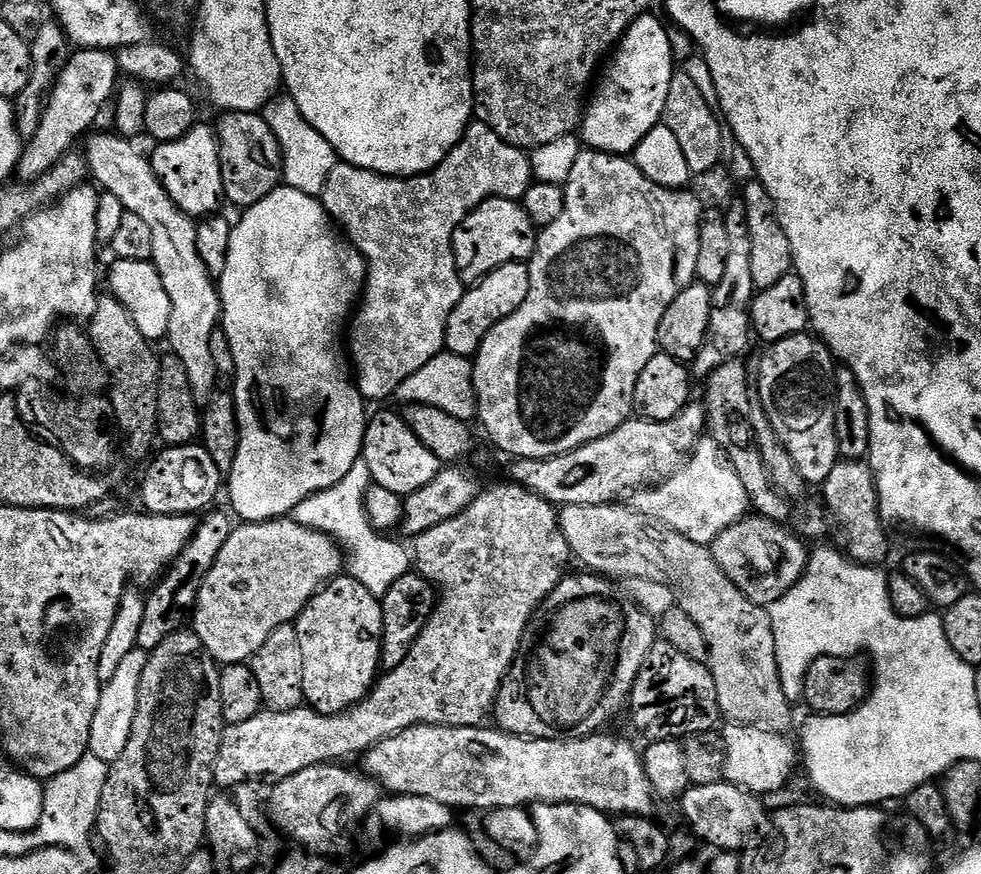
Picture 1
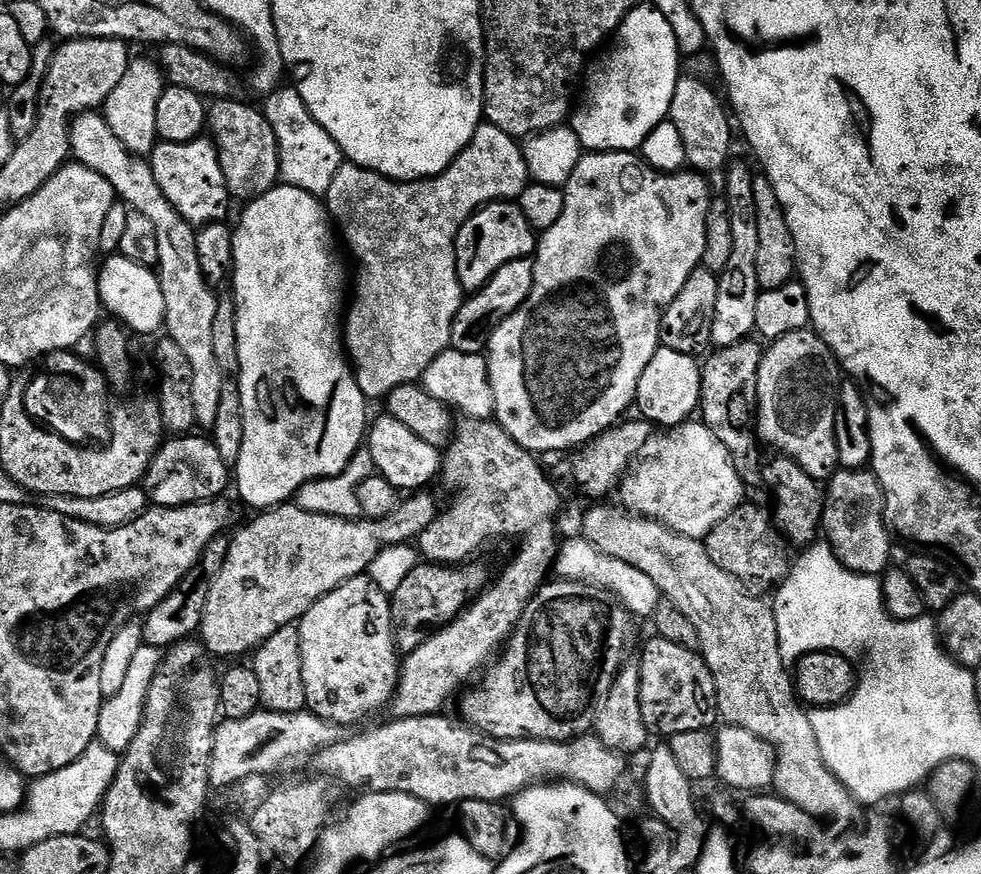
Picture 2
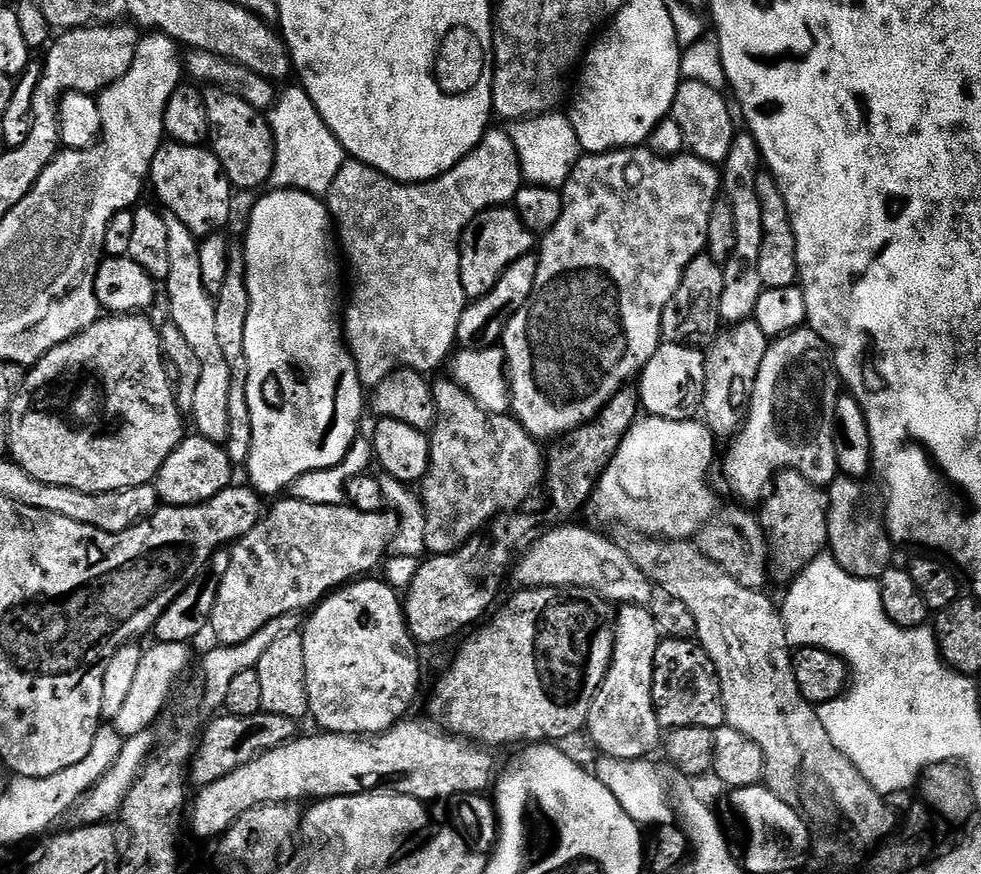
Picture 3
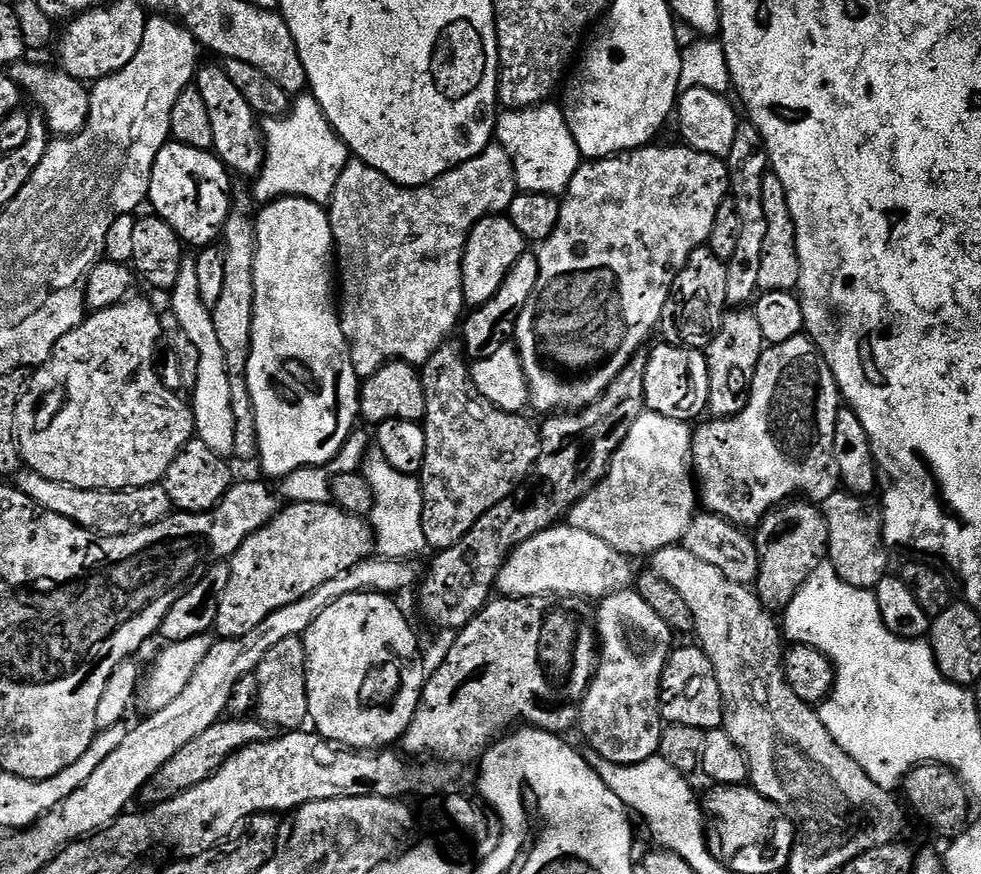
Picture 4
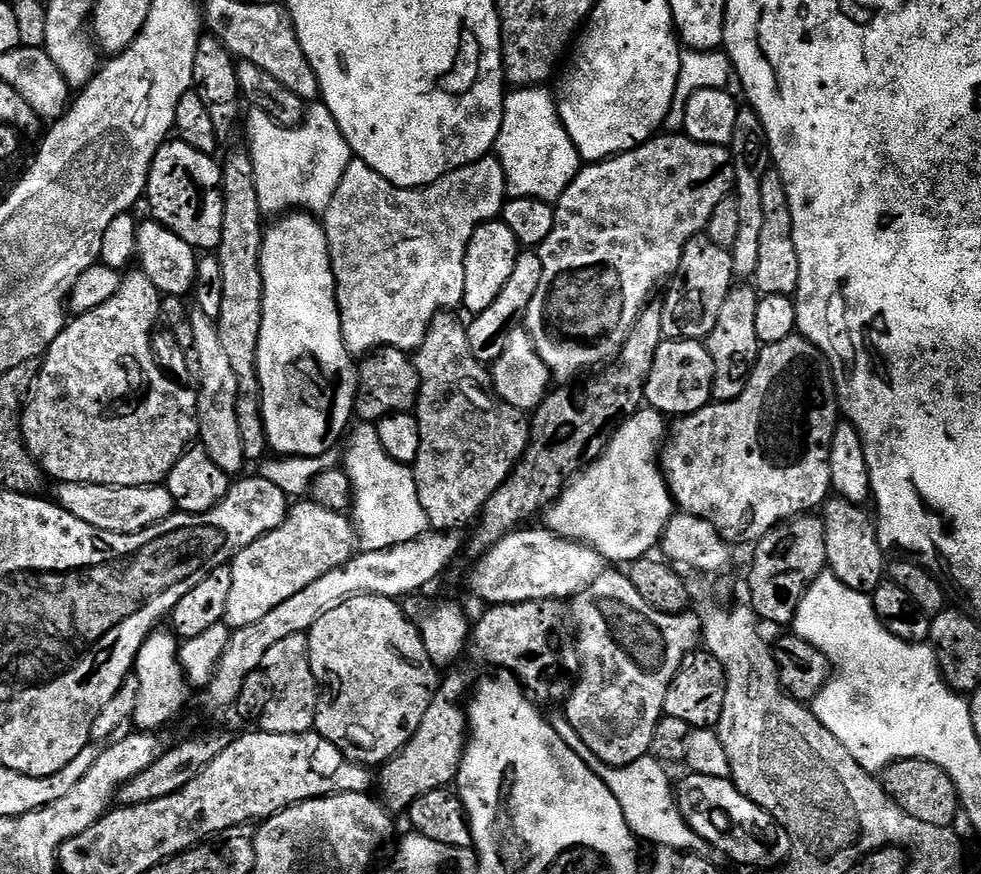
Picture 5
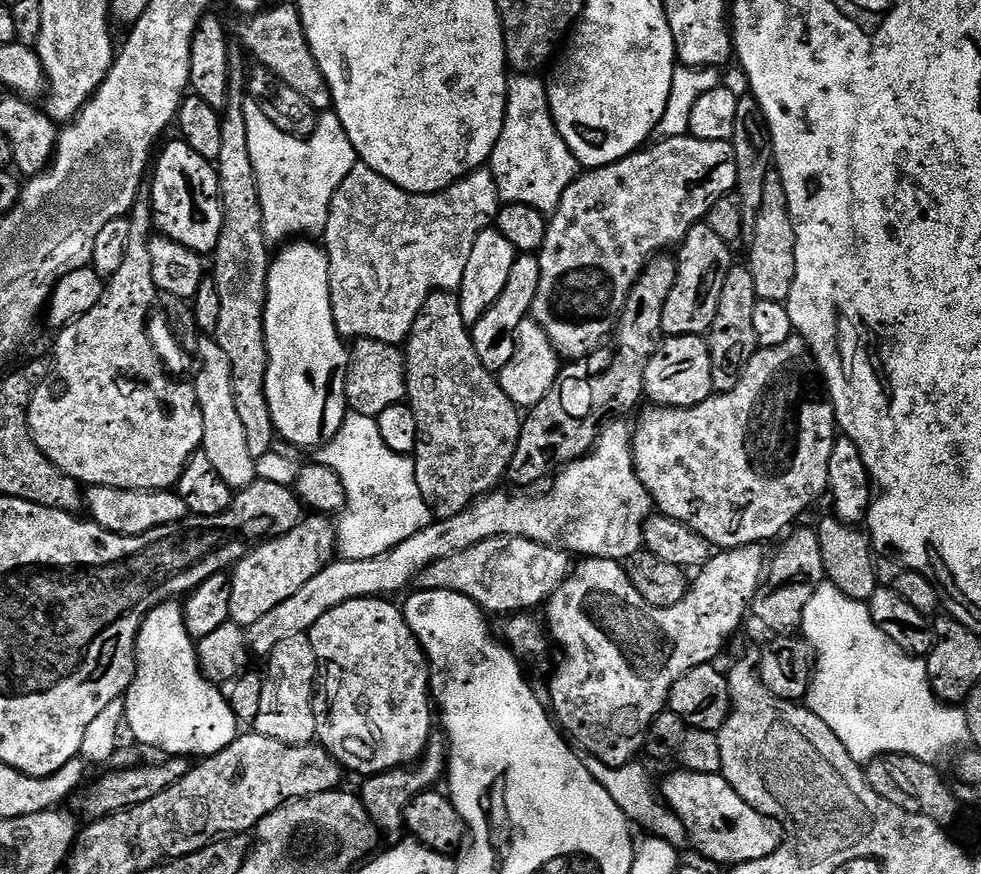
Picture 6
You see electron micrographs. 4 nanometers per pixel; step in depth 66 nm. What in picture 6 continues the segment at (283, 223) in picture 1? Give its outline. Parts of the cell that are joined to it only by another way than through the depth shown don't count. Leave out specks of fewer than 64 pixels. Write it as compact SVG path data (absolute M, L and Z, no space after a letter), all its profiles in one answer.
M296 238L291 242L285 243L279 249L280 252L271 257L268 266L268 297L264 307L264 337L266 338L266 350L268 351L268 369L266 370L266 402L270 402L270 418L274 418L276 435L281 441L285 440L288 444L293 444L296 448L319 449L325 442L332 440L334 434L342 426L344 417L348 415L350 409L346 398L346 380L348 378L348 357L349 349L345 341L338 334L334 314L332 313L332 303L330 302L330 278L328 277L328 253L319 243L311 244L311 239Z

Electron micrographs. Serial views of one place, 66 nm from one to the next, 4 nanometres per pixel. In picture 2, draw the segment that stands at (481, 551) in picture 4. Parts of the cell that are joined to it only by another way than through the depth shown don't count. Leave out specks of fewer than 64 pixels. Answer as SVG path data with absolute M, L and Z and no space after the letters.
M420 562L394 590L392 601L392 633L396 639L396 650L407 654L418 650L426 642L430 633L444 628L488 587L488 568L477 562L465 562L455 566Z

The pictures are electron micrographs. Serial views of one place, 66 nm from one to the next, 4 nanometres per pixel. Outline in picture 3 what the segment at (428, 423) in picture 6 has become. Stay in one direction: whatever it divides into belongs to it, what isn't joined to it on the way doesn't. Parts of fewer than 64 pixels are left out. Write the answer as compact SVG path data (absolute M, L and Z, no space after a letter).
M445 378L445 380L435 381L435 383L432 384L432 397L434 398L434 406L436 407L436 424L430 429L430 458L432 459L432 463L428 465L428 472L422 481L422 487L424 487L424 492L422 491L422 503L424 506L424 517L426 518L426 542L424 546L431 555L441 556L447 552L453 552L455 548L461 548L474 533L480 531L485 524L490 523L495 516L527 505L524 503L531 498L532 491L534 491L535 488L539 489L546 479L546 460L542 455L541 445L537 442L536 438L529 435L517 420L508 414L485 411L484 408L473 402L471 398L457 386L455 380Z

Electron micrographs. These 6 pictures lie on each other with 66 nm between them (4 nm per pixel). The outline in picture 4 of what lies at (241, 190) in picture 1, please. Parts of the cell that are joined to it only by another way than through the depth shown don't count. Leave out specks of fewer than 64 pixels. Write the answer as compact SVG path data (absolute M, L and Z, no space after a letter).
M208 64L205 68L203 65L194 77L194 86L198 94L202 94L206 111L210 114L210 127L214 133L211 151L224 163L229 173L237 177L259 176L264 165L264 129L258 123L258 117L250 102L242 98L238 86L230 82L227 71L221 65L220 68L216 64Z

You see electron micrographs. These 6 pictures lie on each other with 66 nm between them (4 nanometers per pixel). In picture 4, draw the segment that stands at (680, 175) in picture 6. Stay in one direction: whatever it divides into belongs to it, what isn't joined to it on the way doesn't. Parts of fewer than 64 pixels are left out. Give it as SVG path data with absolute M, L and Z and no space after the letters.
M677 142L669 148L645 146L633 152L622 152L619 156L609 156L603 160L588 160L581 163L574 174L568 191L563 193L560 205L560 217L554 234L539 245L538 286L534 286L534 294L530 294L530 302L522 310L516 323L514 343L520 354L524 374L528 377L528 398L531 407L536 407L543 414L568 414L573 410L585 408L602 395L618 378L618 374L632 361L632 357L641 351L640 348L648 340L648 335L659 325L660 315L666 306L666 298L670 298L672 283L676 275L686 266L686 258L694 254L694 250L705 247L710 238L710 230L714 230L714 218L718 214L718 206L729 195L728 166L721 157L702 154Z

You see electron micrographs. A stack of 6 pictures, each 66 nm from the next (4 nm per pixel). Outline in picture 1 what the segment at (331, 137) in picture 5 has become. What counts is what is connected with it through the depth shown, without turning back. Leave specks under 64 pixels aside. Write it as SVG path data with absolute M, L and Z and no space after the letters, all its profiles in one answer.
M290 95L273 96L271 102L263 108L262 115L270 130L274 130L274 138L278 138L284 155L283 183L307 196L323 197L326 178L330 178L330 170L334 170L338 163L338 157L330 142L326 142L326 138L322 138L322 134L318 134L318 130L314 130L314 126L310 126L306 118L302 118L298 102L294 102Z

